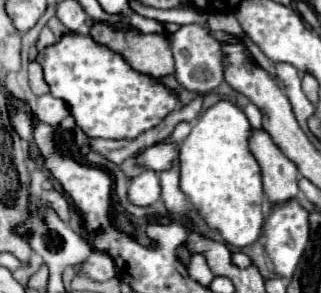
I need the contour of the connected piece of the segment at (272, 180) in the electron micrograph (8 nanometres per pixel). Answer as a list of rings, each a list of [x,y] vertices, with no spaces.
[[[252,129],[250,151],[262,169],[262,183],[264,183],[264,193],[268,195],[268,201],[280,203],[298,195],[300,171],[274,145],[268,131]]]

